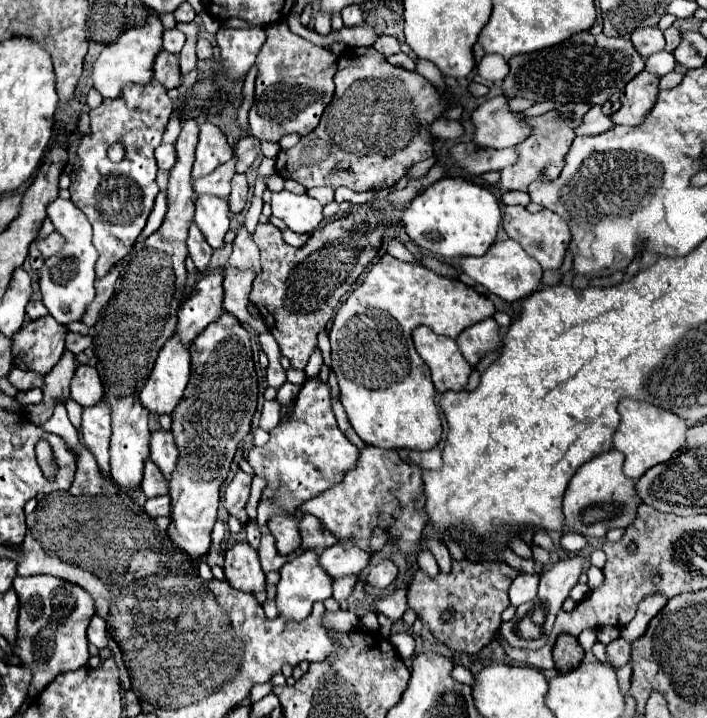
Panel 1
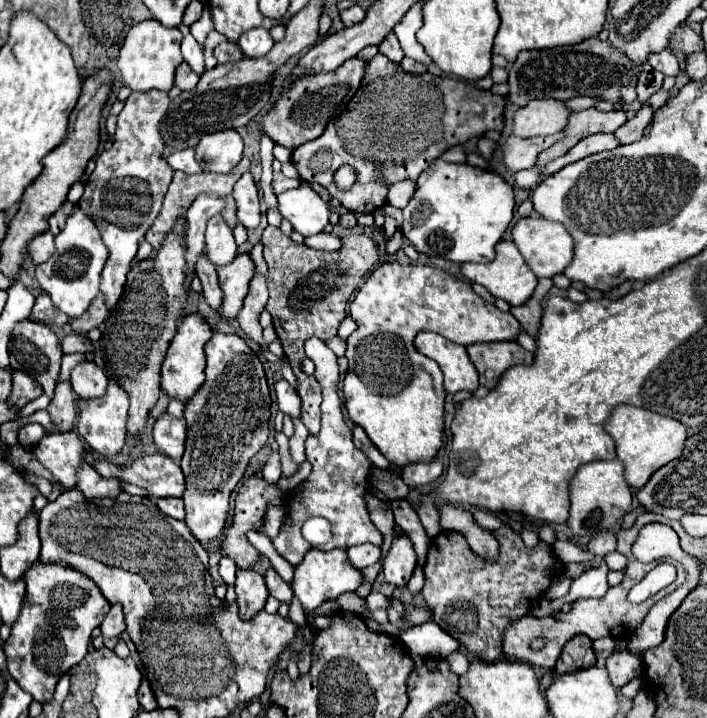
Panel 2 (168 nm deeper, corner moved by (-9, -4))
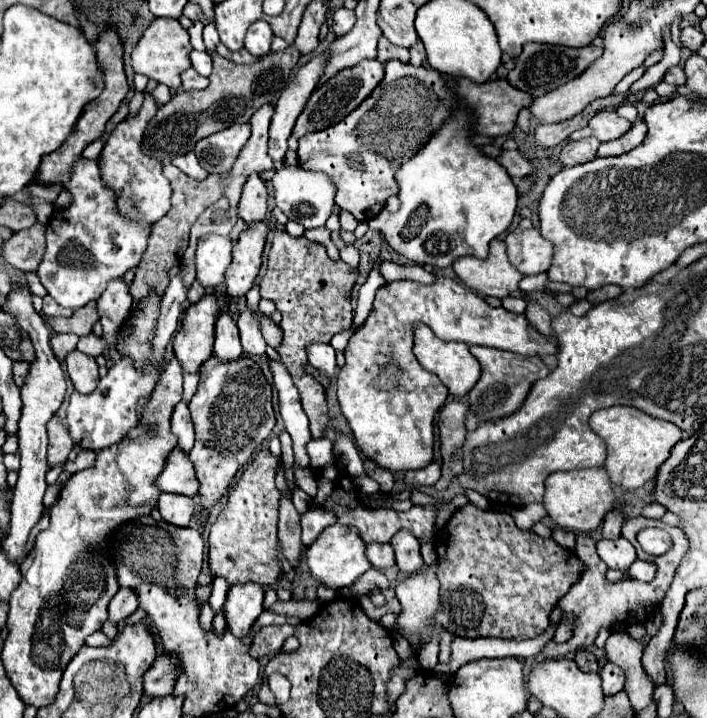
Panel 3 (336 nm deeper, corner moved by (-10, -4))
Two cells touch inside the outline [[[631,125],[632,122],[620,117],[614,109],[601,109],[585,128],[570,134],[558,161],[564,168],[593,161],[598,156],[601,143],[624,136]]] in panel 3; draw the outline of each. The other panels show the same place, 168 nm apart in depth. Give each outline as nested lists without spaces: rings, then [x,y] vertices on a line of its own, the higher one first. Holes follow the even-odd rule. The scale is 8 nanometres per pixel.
[[[604,108],[594,114],[585,128],[570,134],[568,142],[579,141],[586,137],[595,137],[601,143],[618,139],[630,129],[632,122],[620,117],[614,109]]]
[[[586,137],[579,139],[579,141],[568,142],[562,151],[560,151],[558,161],[564,168],[588,163],[588,161],[596,159],[600,145],[601,141],[598,141],[595,137]]]

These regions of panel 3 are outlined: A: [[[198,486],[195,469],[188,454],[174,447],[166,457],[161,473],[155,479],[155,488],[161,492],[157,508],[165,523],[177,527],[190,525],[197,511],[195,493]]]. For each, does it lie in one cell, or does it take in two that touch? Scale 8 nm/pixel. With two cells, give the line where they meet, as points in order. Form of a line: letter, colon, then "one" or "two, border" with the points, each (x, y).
A: two, border (161, 492), (185, 494), (194, 498)

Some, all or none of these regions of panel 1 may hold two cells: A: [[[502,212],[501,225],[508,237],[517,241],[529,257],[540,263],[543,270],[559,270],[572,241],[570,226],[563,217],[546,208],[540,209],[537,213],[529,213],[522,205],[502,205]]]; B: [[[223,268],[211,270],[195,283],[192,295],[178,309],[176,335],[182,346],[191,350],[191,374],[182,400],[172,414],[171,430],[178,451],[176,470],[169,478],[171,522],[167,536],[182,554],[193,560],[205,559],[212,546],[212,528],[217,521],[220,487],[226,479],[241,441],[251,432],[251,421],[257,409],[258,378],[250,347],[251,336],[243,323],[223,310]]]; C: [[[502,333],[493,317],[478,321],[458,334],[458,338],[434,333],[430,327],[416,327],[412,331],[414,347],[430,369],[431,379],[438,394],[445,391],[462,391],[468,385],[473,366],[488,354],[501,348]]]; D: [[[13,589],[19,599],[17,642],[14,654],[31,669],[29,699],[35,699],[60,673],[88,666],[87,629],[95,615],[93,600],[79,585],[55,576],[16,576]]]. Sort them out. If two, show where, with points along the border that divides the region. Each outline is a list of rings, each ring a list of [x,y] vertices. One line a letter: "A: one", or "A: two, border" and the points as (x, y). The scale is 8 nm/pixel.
A: one
B: two, border (223, 310), (191, 343), (190, 348)
C: two, border (455, 338), (461, 354), (472, 366)
D: one

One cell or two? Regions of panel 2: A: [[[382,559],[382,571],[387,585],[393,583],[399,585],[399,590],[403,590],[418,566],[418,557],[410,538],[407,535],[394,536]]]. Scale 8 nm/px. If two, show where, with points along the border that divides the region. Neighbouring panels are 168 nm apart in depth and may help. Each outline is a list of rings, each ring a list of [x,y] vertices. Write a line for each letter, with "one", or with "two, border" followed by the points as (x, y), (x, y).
A: one

